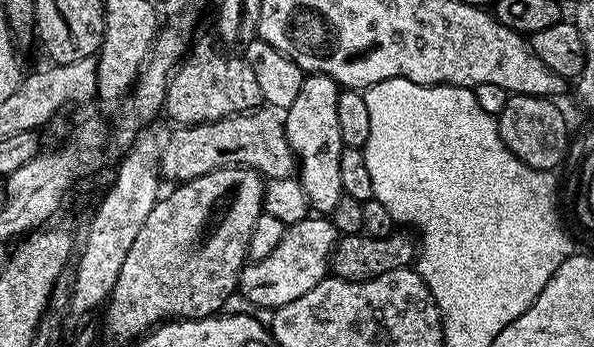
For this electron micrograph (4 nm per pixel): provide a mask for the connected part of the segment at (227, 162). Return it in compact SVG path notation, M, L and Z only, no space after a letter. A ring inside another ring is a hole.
M257 109L207 124L179 126L173 131L159 150L158 164L159 176L170 183L232 168L255 169L267 180L295 176L296 158L287 141L285 122L273 110Z

